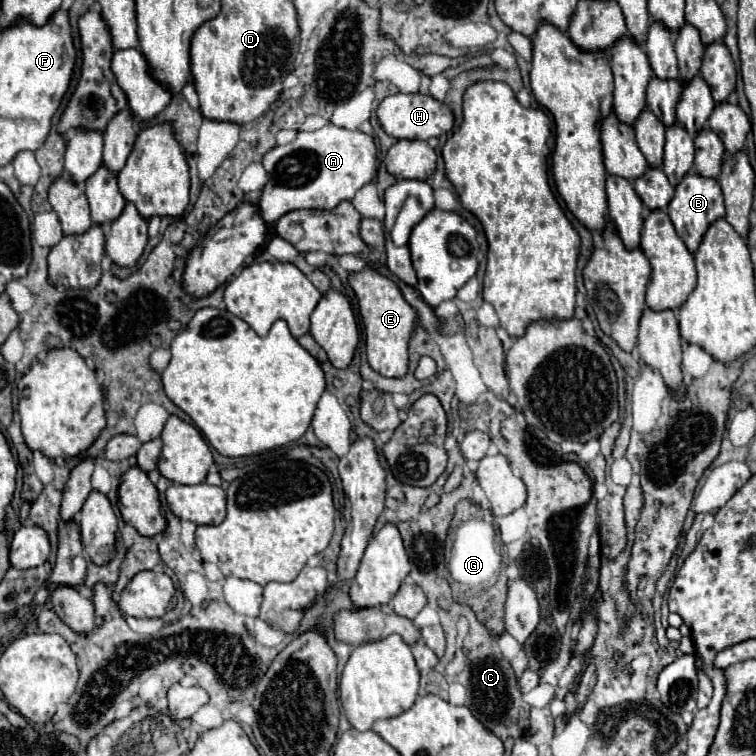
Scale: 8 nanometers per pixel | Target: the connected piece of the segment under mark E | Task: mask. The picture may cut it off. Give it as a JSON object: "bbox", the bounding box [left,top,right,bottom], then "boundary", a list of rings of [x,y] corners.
{"bbox":[348,269,416,377],"boundary":[[[374,269],[348,275],[348,285],[358,299],[358,311],[366,329],[366,353],[374,371],[384,377],[404,377],[408,371],[408,339],[414,331],[416,311],[404,301],[400,289]]]}

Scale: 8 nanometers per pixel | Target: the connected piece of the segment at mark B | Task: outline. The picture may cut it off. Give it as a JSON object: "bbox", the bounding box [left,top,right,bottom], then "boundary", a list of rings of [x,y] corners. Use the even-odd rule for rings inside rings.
{"bbox":[668,173,724,253],"boundary":[[[686,173],[674,189],[674,197],[668,203],[668,215],[670,215],[670,221],[676,227],[678,235],[686,243],[686,247],[694,253],[696,247],[700,245],[700,239],[706,233],[708,225],[714,223],[716,219],[724,217],[724,199],[722,199],[718,181],[712,177],[702,177],[698,173]]]}

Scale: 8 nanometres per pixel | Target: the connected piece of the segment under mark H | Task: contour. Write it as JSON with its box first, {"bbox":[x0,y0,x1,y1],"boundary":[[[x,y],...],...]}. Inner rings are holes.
{"bbox":[378,93,454,139],"boundary":[[[396,93],[390,95],[386,99],[380,101],[378,109],[378,121],[382,125],[382,129],[396,137],[396,139],[430,139],[430,137],[440,137],[446,135],[452,127],[454,127],[454,115],[450,111],[448,105],[444,105],[442,101],[430,97],[430,95],[422,95],[422,93]]]}

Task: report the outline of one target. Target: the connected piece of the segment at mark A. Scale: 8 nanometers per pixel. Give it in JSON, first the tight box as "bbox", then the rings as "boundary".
{"bbox":[258,123,376,225],"boundary":[[[326,123],[316,131],[298,131],[292,143],[270,149],[262,165],[270,179],[262,189],[258,209],[262,219],[272,225],[296,209],[330,211],[340,201],[354,199],[356,191],[370,183],[376,173],[376,149],[370,135]]]}

